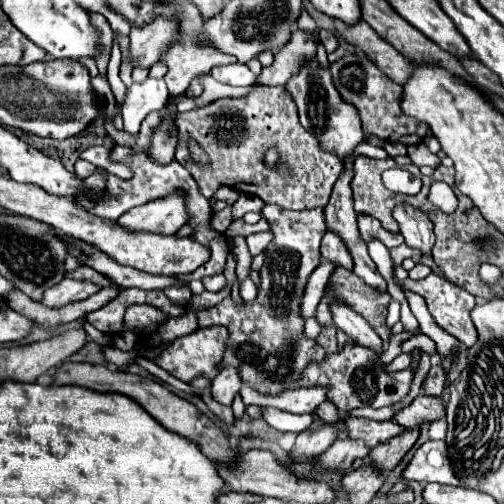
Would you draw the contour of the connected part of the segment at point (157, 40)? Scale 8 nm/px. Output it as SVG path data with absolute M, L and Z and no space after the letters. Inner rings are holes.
M158 16L144 28L132 28L130 32L130 62L132 66L150 68L160 60L172 42L178 38L176 22Z

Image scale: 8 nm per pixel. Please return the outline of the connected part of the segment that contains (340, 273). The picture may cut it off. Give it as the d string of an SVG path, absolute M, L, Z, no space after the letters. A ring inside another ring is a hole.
M340 266L334 268L326 286L328 290L324 290L324 296L316 308L316 320L320 322L322 328L334 326L330 304L334 300L340 300L350 308L354 308L374 328L374 332L382 340L390 336L390 330L386 328L387 308L391 301L390 294L374 292L354 272L340 268Z

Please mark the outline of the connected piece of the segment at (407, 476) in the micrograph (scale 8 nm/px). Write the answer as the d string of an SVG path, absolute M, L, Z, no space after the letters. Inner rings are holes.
M444 440L424 442L416 450L412 460L406 464L406 468L402 470L402 478L406 482L418 480L418 482L440 482L440 484L464 486L452 472Z

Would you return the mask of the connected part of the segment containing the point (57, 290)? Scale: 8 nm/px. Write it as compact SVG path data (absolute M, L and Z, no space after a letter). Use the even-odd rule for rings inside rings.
M64 278L60 284L44 290L40 304L46 304L48 308L60 308L66 304L84 300L96 292L98 292L98 288L90 282L78 282L72 278Z

